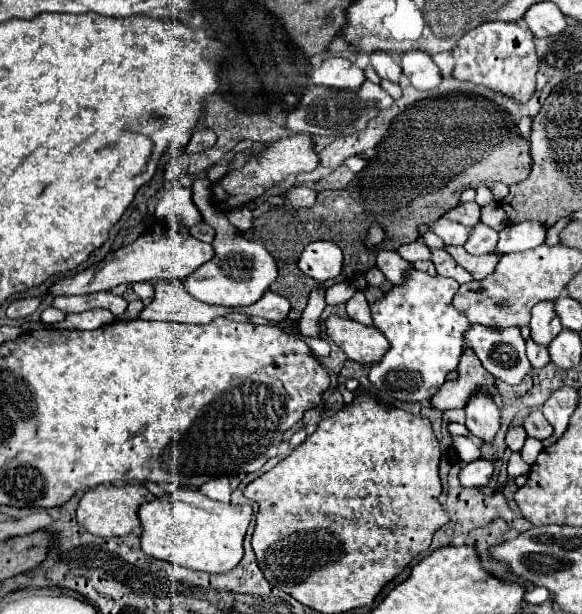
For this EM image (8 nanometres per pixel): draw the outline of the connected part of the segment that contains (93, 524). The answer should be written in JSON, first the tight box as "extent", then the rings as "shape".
{"extent":[77,483,153,537],"shape":[[[125,483],[125,485],[99,485],[95,489],[89,489],[77,507],[77,521],[83,525],[89,533],[101,535],[101,537],[115,537],[115,535],[129,535],[137,533],[141,529],[139,521],[139,507],[145,501],[153,501],[153,495],[139,483]]]}

